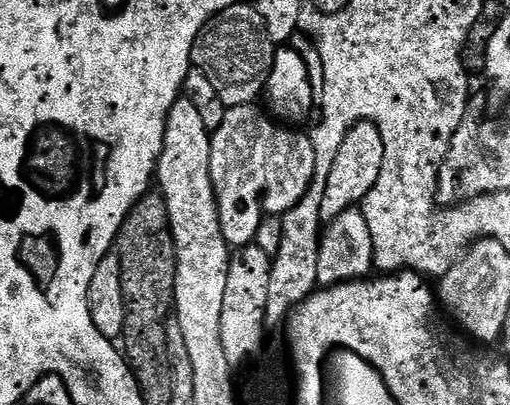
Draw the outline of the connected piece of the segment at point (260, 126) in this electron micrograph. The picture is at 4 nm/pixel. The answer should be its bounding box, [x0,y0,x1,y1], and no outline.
[210,105,315,248]

